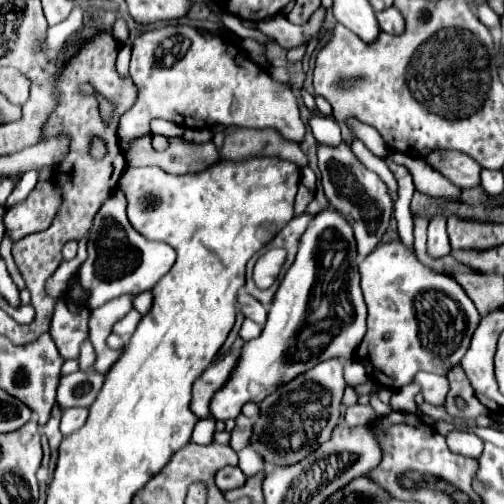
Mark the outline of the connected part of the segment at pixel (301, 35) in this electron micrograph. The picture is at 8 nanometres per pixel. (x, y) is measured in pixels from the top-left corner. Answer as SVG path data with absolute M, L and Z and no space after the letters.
M320 7L306 25L292 25L280 13L280 15L274 15L274 17L264 19L264 21L258 21L256 23L256 29L262 31L264 35L276 39L280 47L292 49L292 47L298 47L298 45L308 43L312 37L316 37L320 33L322 23L324 23L324 15L326 15L326 9Z

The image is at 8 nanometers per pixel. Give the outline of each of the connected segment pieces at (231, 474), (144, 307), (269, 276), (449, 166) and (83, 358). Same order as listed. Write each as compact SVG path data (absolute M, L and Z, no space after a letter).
M224 467L216 473L216 485L222 491L230 491L230 489L238 489L246 483L246 475L238 469L238 467Z
M144 291L144 293L136 295L136 299L134 299L134 307L136 307L142 315L150 309L150 305L152 305L152 291Z
M270 249L266 251L254 265L254 283L260 287L260 289L268 289L278 273L280 273L280 267L284 265L286 261L286 255L284 255L284 249Z
M440 151L426 157L426 161L446 175L454 185L460 189L474 189L480 187L480 171L482 167L468 155L456 151Z
M86 341L82 345L82 351L80 351L80 371L90 371L92 369L92 363L96 359L96 353L94 353L94 347L90 345L90 341Z

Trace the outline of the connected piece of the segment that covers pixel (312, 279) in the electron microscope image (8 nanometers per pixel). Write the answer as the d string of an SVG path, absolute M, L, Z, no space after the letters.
M330 209L320 211L300 239L296 261L280 281L280 287L270 305L268 321L262 333L256 339L246 341L242 345L236 367L232 369L228 381L218 389L218 393L210 401L210 415L216 421L236 419L246 403L264 401L278 387L290 383L294 377L312 369L314 365L334 357L344 361L352 359L352 353L360 345L360 339L366 335L366 305L358 281L360 275L356 265L356 241L352 229L338 211L330 211Z

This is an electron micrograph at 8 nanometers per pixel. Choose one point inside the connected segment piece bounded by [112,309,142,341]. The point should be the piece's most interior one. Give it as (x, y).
(126, 326)

